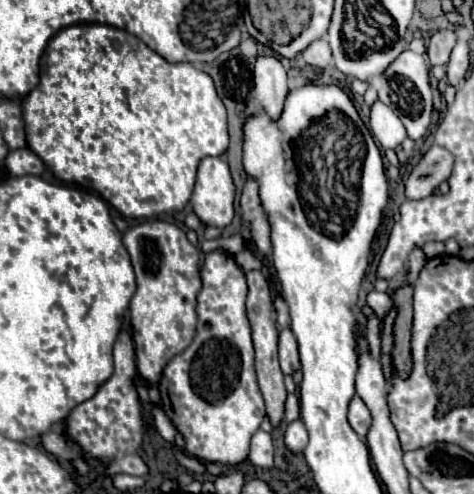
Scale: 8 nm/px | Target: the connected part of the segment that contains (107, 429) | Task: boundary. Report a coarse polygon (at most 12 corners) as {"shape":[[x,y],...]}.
{"shape":[[122,330],[114,374],[68,416],[66,436],[108,474],[144,476],[134,342]]}

